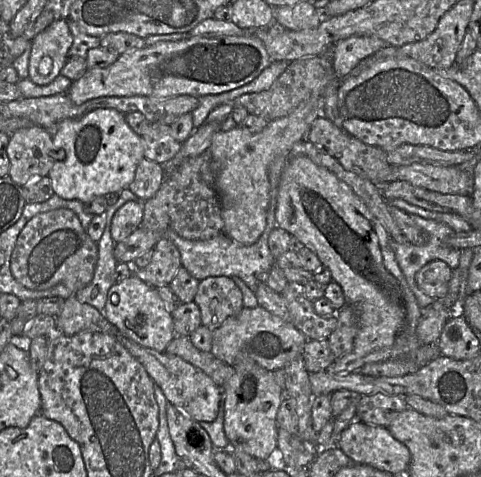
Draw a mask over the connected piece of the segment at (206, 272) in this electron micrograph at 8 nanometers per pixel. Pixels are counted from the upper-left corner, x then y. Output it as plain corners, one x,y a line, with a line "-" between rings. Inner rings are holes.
281,156
272,163
269,168
270,204
267,211
266,225
262,234
254,244
243,245
229,238
225,234
219,234
218,236
208,240
188,240
180,237
173,230
167,230
165,232
164,238
172,241
180,252
182,267
185,268
194,278
201,281
214,276
236,276
239,277
254,293
258,285
261,282
265,282
266,274
274,266
274,258
269,250
268,238
271,231
277,226
275,213
278,188
286,162
287,156

